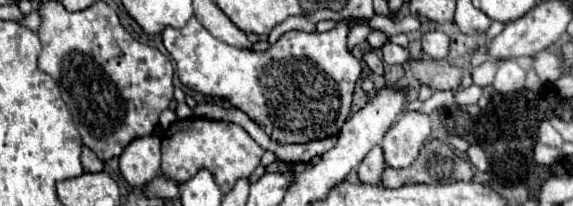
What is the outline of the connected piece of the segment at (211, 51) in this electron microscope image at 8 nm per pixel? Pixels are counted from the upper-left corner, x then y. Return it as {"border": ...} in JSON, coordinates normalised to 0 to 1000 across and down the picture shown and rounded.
{"border":[[[333,87],[319,136],[288,136],[284,214],[309,311],[309,359],[319,417],[365,476],[396,476],[410,524],[435,553],[438,583],[445,583],[469,650],[469,670],[487,699],[536,699],[543,680],[585,660],[609,563],[616,427],[630,369],[630,291],[606,243],[606,165],[609,126],[599,97],[581,146],[564,165],[536,165],[518,146],[501,155],[469,243],[445,252],[417,243],[372,184],[361,146],[354,146],[344,87]]]}

